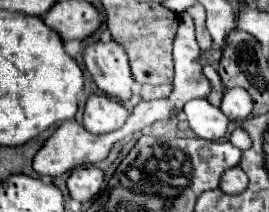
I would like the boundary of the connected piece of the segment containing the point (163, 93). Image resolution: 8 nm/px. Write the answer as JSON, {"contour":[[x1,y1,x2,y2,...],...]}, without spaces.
{"contour":[[142,86,142,98,144,98,144,100,166,98,168,94,170,94,170,86,162,86,162,88,144,88,144,86]]}

